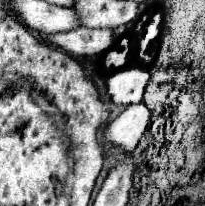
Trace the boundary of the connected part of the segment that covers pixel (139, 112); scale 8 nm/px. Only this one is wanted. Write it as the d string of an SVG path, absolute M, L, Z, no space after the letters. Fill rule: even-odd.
M134 103L124 109L104 131L104 137L114 145L122 147L124 151L134 151L140 137L148 129L150 123L150 107L146 103Z

